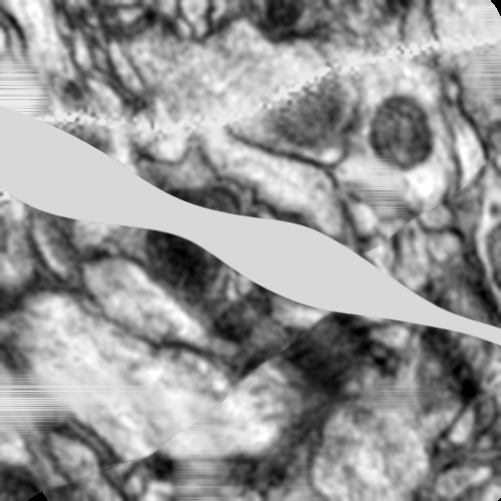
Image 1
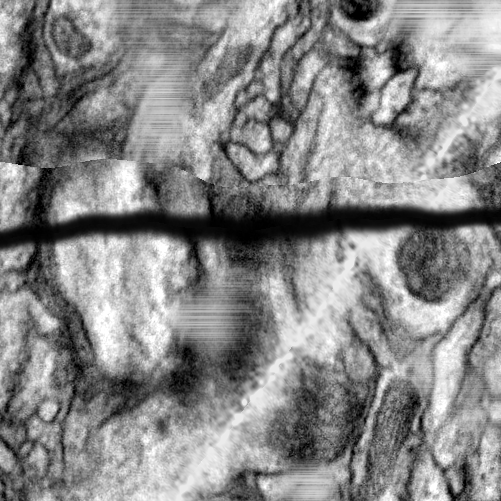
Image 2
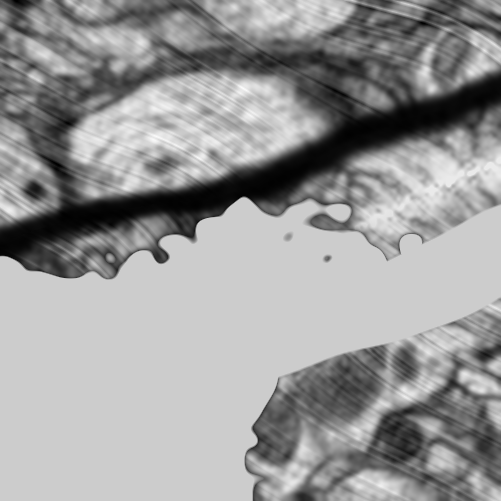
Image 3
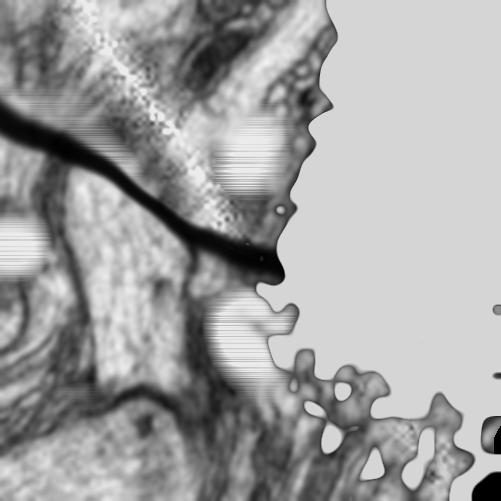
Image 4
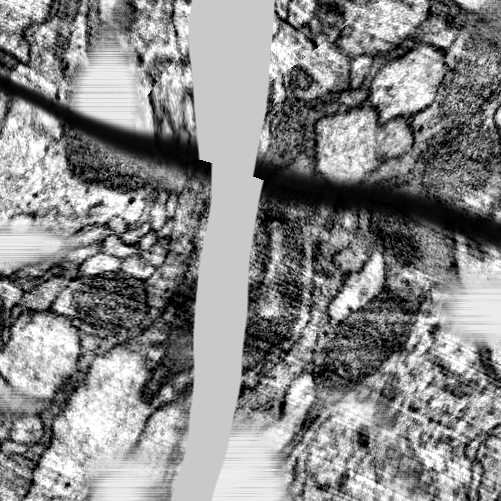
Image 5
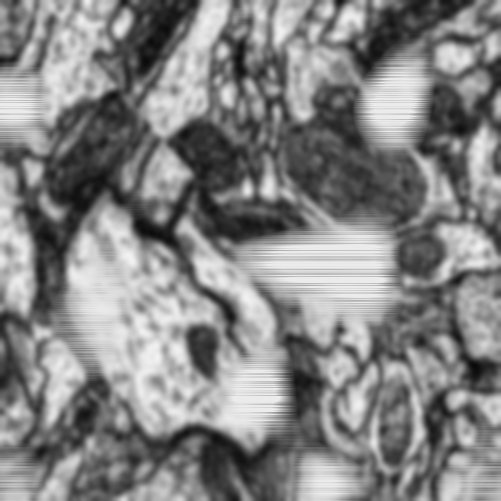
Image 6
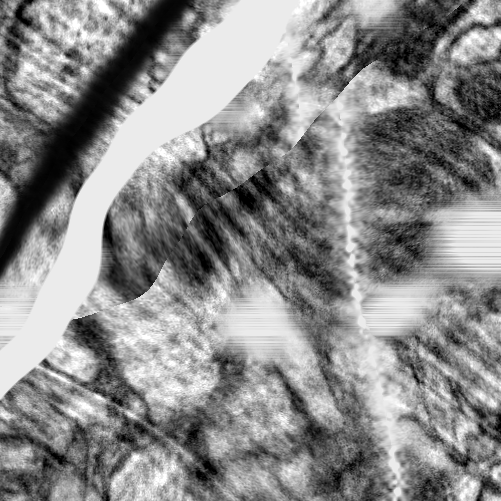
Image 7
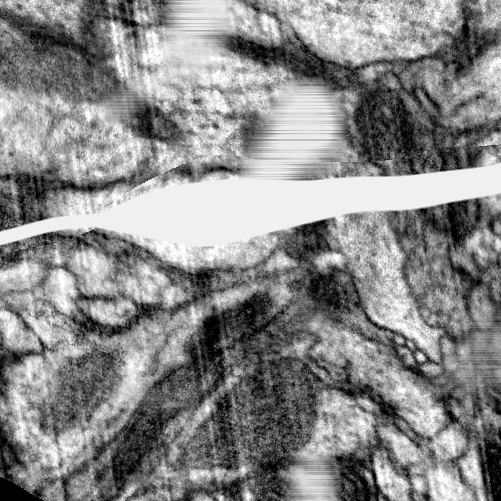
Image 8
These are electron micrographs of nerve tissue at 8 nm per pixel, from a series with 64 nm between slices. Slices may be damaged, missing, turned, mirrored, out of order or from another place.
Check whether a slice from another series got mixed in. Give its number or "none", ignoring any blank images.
5

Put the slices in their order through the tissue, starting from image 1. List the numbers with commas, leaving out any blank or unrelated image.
1, 2, 3, 4, 6, 7, 8

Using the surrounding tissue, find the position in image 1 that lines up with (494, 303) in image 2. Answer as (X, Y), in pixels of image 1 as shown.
(469, 107)

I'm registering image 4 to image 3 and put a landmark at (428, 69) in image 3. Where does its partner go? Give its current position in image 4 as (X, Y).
(124, 13)

